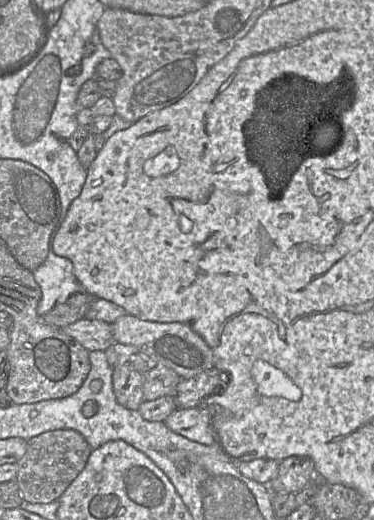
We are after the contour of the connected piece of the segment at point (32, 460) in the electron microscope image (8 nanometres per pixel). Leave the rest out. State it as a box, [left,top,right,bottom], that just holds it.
[16,429,92,504]

